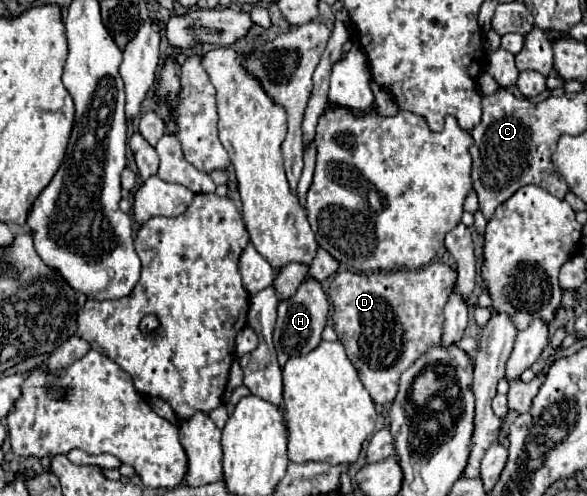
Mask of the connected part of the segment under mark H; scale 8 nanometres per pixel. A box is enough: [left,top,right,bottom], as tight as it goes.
[273,279,329,367]

